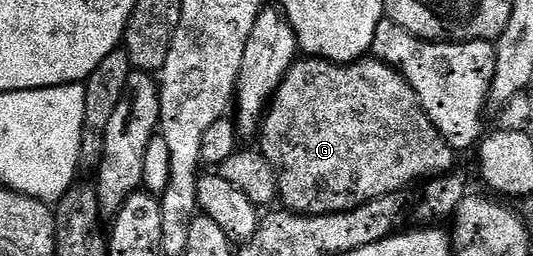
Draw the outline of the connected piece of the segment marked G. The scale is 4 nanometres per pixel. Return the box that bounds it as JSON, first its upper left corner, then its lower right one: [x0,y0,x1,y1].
[258,58,457,216]

